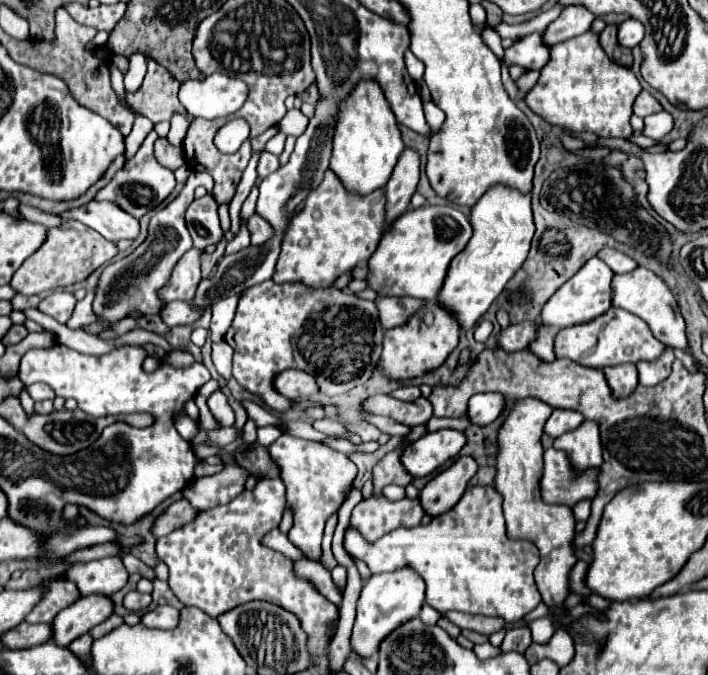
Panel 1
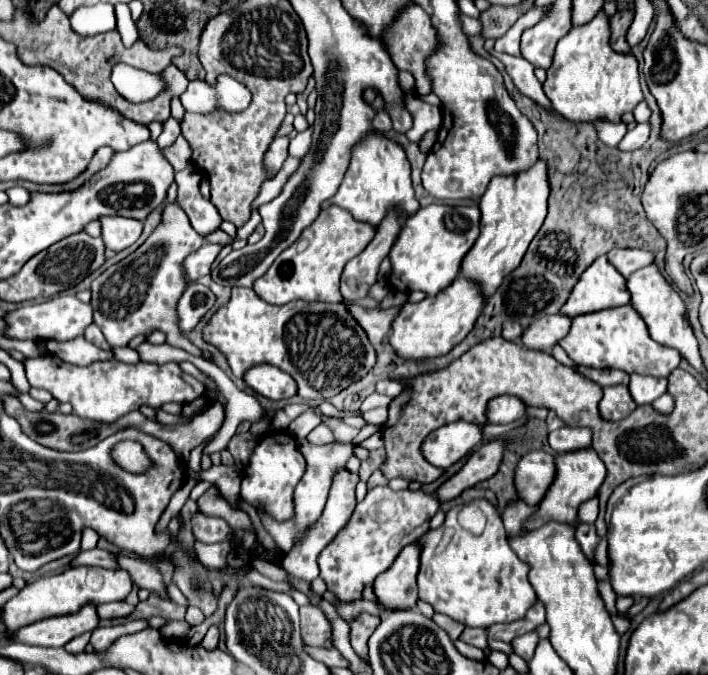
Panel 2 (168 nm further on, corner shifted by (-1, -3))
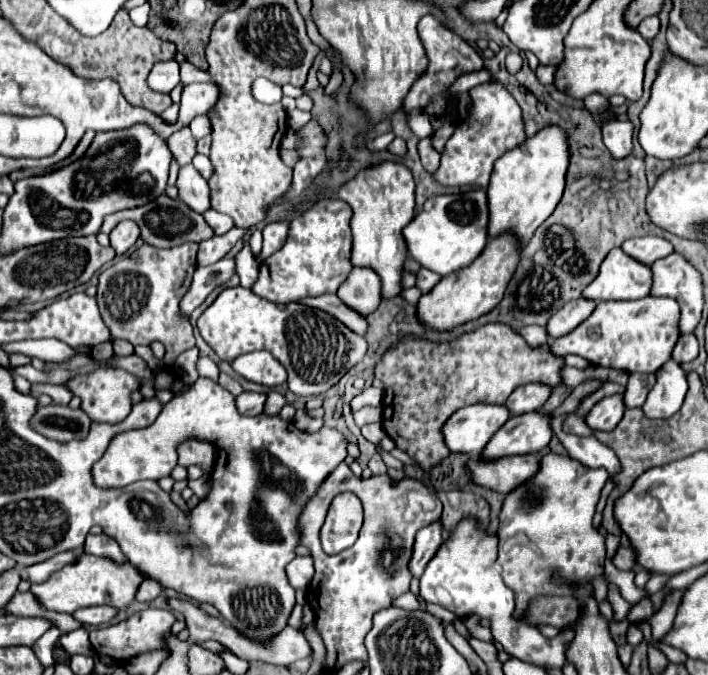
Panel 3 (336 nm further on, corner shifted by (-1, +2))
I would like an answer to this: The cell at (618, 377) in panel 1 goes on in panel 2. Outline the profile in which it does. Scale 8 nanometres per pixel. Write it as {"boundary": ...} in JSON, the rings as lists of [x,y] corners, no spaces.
{"boundary":[[[625,384],[605,386],[603,392],[605,394],[599,402],[599,410],[601,410],[601,416],[605,416],[605,420],[621,420],[629,416],[637,406]]]}

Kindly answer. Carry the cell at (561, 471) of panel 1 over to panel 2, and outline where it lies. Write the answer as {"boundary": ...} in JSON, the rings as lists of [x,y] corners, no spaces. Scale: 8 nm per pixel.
{"boundary":[[[535,450],[525,454],[515,470],[517,496],[527,504],[539,504],[553,484],[557,474],[555,458],[547,452]]]}

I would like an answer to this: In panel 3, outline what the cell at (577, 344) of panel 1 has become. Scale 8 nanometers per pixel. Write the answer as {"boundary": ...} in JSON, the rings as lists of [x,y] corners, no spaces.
{"boundary":[[[643,297],[639,301],[601,301],[597,309],[579,327],[575,327],[573,333],[553,339],[549,351],[561,357],[573,353],[587,359],[591,365],[611,367],[625,373],[655,373],[663,363],[671,359],[671,351],[679,339],[677,319],[679,319],[679,305],[675,299],[669,297]]]}

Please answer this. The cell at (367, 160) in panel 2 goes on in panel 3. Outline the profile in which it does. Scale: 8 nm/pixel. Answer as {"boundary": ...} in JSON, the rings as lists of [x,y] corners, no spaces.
{"boundary":[[[385,161],[373,169],[359,171],[353,181],[341,187],[339,197],[353,209],[353,267],[373,269],[381,277],[381,299],[393,299],[403,291],[403,265],[407,259],[407,243],[403,239],[403,227],[415,217],[415,183],[405,165]]]}

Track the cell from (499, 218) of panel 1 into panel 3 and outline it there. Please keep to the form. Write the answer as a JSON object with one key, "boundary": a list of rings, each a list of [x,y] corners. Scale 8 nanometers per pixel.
{"boundary":[[[545,125],[537,135],[527,137],[525,143],[509,149],[495,161],[491,183],[487,187],[489,199],[489,237],[497,237],[505,231],[517,231],[521,243],[529,243],[533,231],[555,211],[569,167],[569,139],[565,129],[557,125]]]}

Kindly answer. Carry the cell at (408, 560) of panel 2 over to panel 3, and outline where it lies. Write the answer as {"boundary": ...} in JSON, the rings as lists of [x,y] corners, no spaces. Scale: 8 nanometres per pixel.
{"boundary":[[[433,521],[431,525],[423,527],[417,533],[415,547],[413,547],[413,559],[409,561],[409,569],[411,569],[413,577],[423,575],[423,569],[427,567],[427,563],[433,559],[433,555],[441,547],[441,543],[443,543],[441,533],[443,533],[443,523],[441,521]]]}

